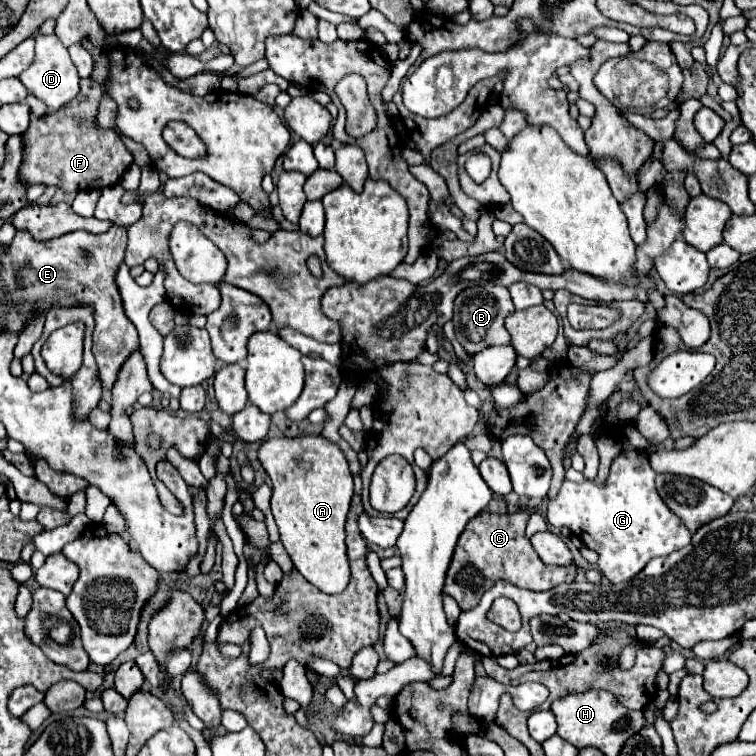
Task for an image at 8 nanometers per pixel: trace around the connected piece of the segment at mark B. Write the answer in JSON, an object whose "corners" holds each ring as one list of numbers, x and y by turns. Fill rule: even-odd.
{"corners":[[475,284,455,298,455,314,451,318,455,326,455,336,465,348,467,354,477,354,487,346,499,346,499,344,509,344,509,334,505,332,505,318,515,312,515,306,511,302,509,290,505,286,497,284]]}

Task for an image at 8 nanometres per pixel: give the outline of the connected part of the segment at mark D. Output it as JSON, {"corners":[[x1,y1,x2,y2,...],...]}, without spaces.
{"corners":[[37,34,35,38,35,62,19,76,25,88,43,100,49,110,59,110,63,104,71,102,79,94,79,74,69,58,67,48,55,34]]}

